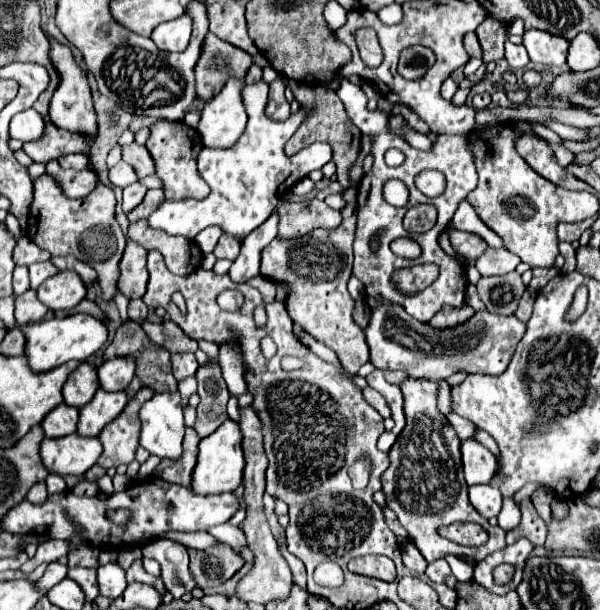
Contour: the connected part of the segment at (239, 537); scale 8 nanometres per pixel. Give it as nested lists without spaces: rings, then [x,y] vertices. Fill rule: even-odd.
[[[229,522],[210,528],[207,532],[213,533],[214,537],[221,537],[221,542],[223,543],[228,544],[228,541],[247,543],[243,531],[239,527],[231,525]]]

